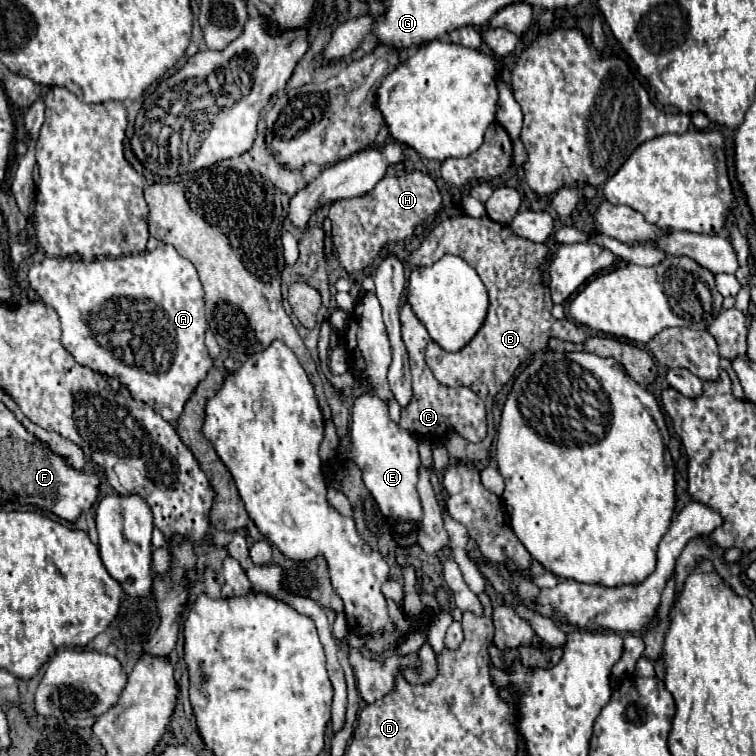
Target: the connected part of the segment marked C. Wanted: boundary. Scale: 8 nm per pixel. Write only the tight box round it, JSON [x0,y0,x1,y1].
[398,305,486,443]

